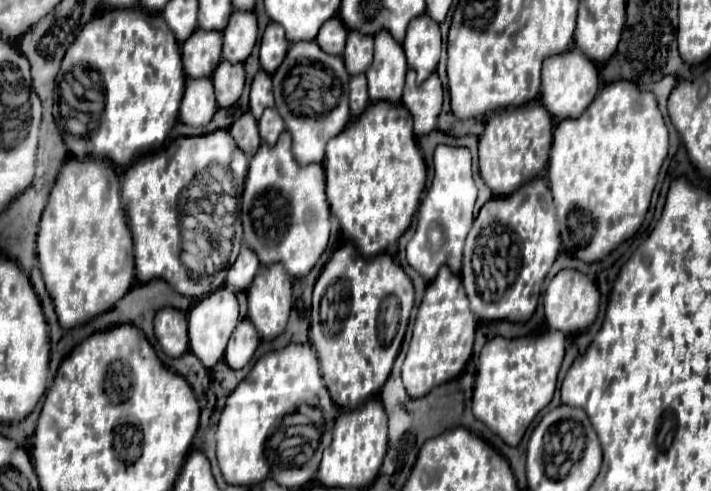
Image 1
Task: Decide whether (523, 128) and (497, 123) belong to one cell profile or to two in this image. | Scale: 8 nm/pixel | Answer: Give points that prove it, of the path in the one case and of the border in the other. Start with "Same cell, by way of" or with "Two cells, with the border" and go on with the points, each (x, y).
Same cell, by way of (522, 131), (516, 141), (512, 132)

